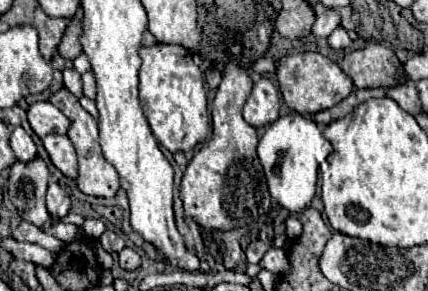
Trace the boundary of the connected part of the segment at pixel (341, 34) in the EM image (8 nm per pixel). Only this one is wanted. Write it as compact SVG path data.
M338 27L330 37L328 37L330 45L334 49L346 49L350 45L350 37L348 37L348 31L344 27Z

